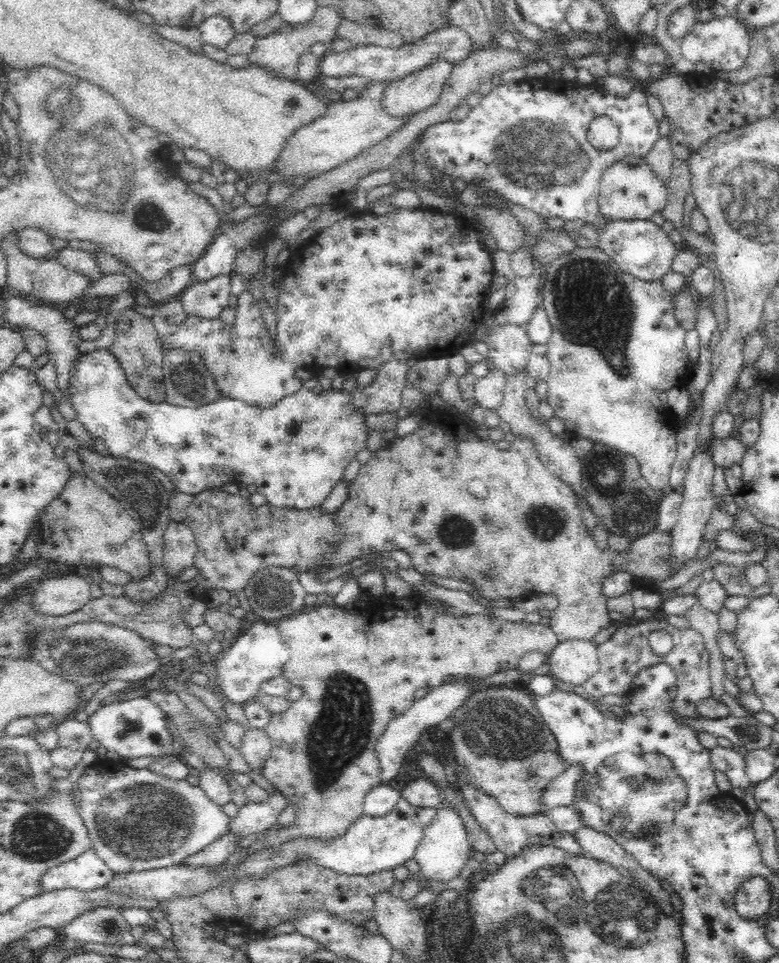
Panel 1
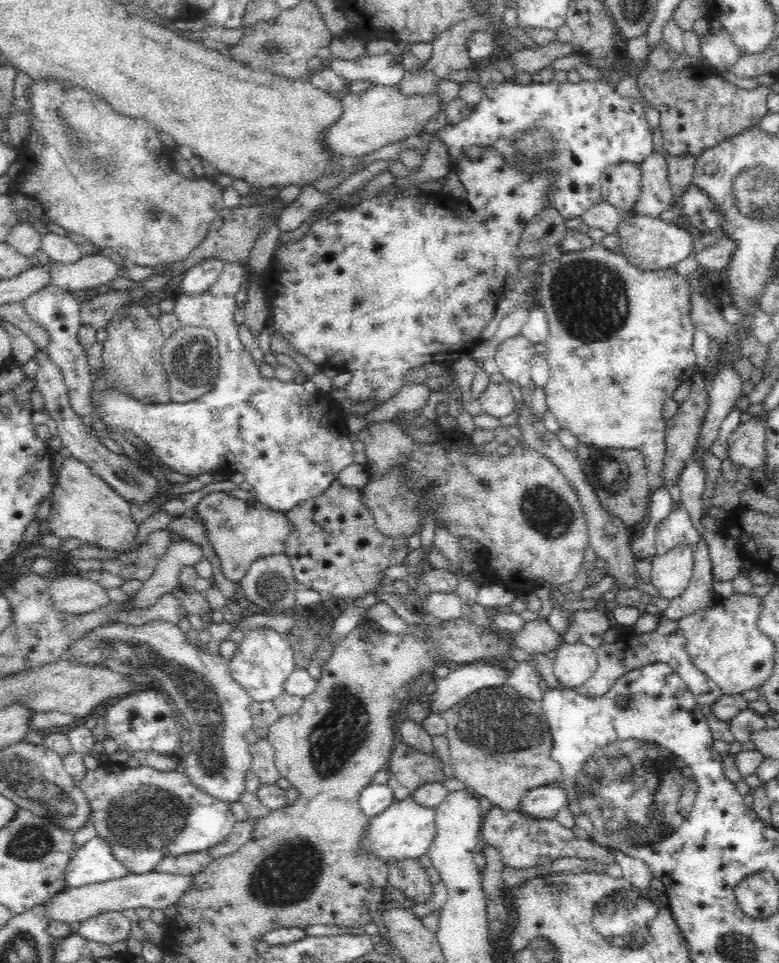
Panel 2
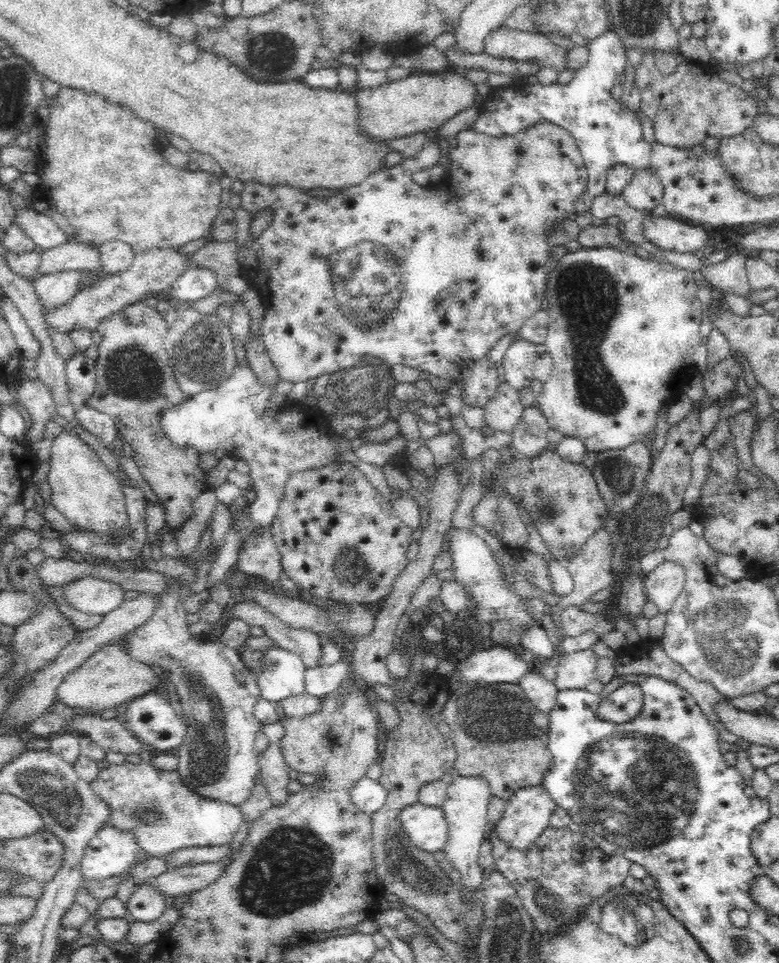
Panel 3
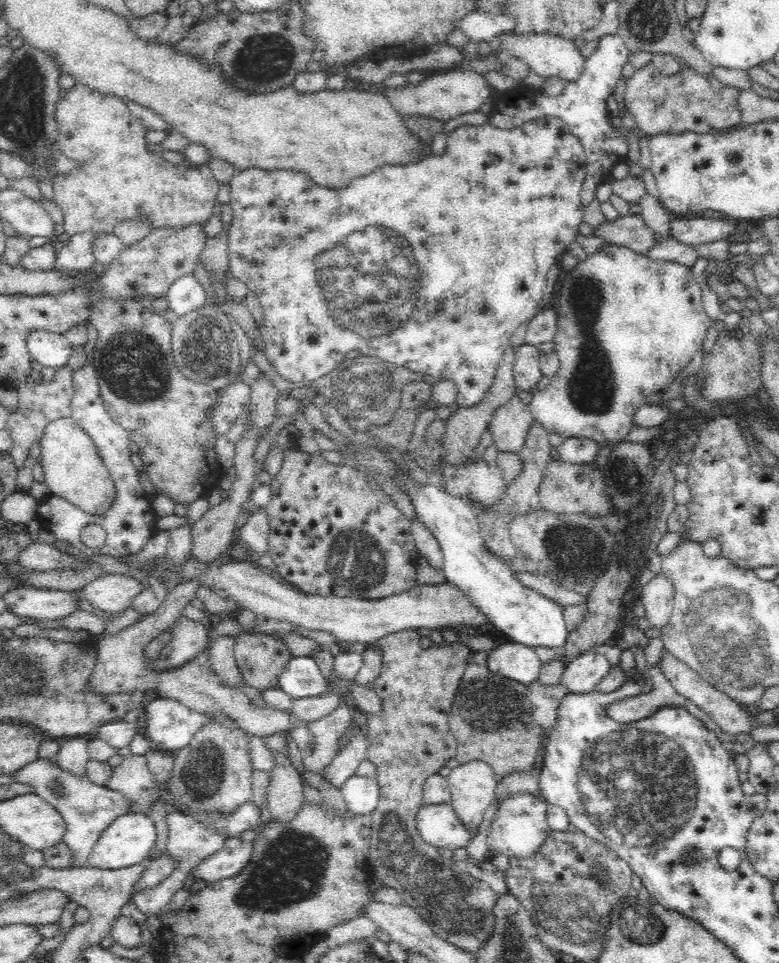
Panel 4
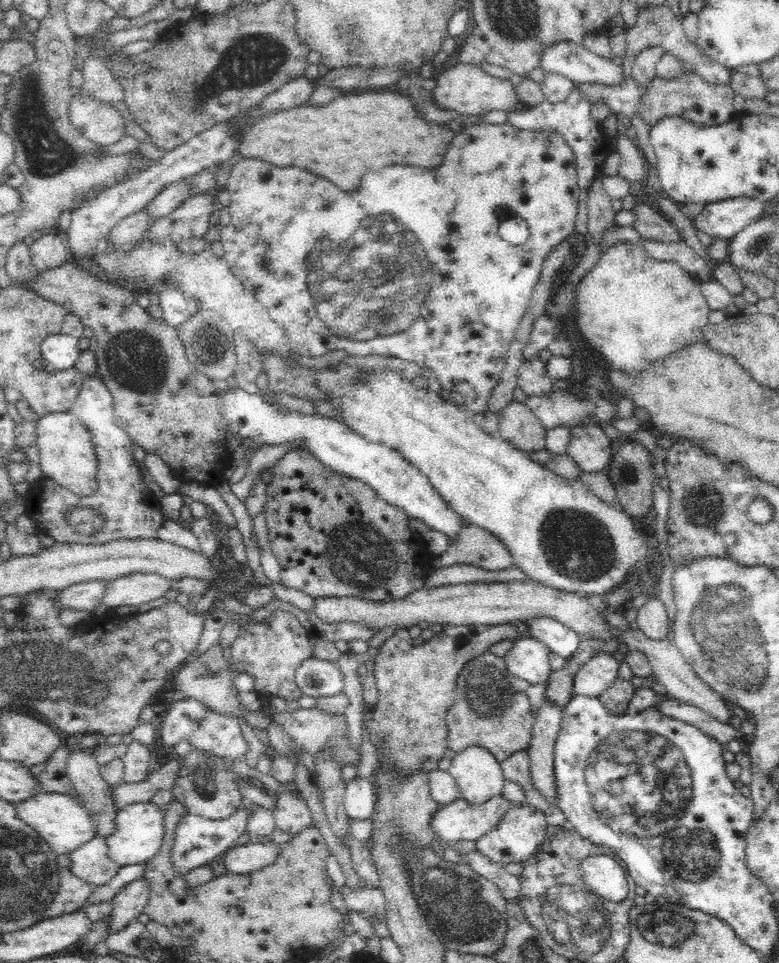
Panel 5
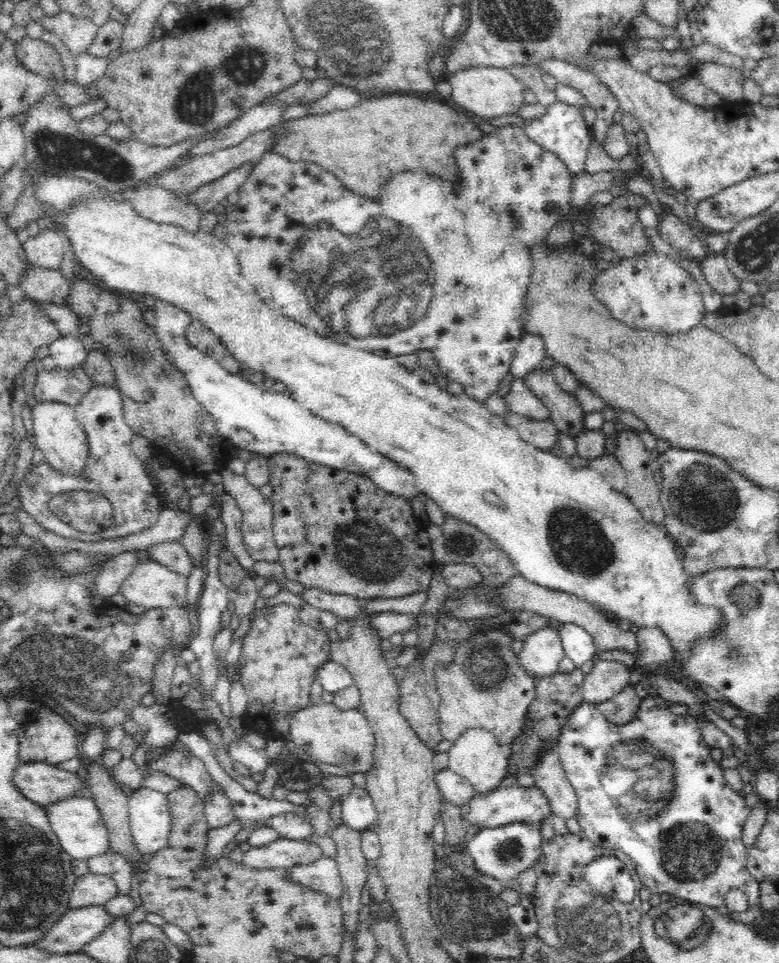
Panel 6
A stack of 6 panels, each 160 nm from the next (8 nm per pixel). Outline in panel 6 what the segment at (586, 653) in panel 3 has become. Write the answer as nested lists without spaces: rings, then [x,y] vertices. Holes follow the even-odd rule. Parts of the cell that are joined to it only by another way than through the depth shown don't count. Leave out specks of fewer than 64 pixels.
[[[597,658],[590,672],[585,674],[583,700],[597,705],[612,698],[630,684],[630,674],[623,663]]]

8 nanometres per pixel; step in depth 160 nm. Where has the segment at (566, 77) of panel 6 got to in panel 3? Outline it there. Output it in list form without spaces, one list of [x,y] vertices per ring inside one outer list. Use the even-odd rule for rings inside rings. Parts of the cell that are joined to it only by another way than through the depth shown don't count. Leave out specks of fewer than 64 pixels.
[[[644,50],[643,62],[635,68],[635,86],[640,90],[638,114],[642,121],[651,120],[655,140],[664,146],[693,148],[706,138],[728,138],[752,127],[758,114],[756,100],[742,88],[728,83],[716,72],[700,70],[698,65],[682,60],[675,72],[662,75],[656,67],[654,50]]]

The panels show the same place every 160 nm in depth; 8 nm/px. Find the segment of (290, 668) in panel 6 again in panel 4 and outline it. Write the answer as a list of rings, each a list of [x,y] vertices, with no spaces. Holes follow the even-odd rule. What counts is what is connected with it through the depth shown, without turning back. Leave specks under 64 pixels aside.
[[[240,634],[231,649],[245,682],[260,692],[277,688],[279,674],[294,657],[282,639],[266,634]]]

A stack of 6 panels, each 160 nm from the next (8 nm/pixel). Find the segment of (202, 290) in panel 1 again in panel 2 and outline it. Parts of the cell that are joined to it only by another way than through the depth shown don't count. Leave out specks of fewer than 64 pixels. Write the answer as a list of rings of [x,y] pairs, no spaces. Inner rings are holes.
[[[226,262],[220,276],[206,292],[196,296],[182,294],[175,300],[173,312],[183,326],[211,328],[218,337],[219,375],[212,390],[190,402],[144,404],[124,391],[118,391],[114,383],[108,383],[102,370],[92,381],[89,401],[95,410],[96,420],[104,422],[104,426],[118,434],[130,432],[143,440],[161,464],[170,470],[192,478],[214,468],[228,475],[240,472],[244,474],[245,481],[253,486],[258,502],[273,512],[286,513],[302,505],[302,502],[322,495],[346,466],[354,464],[354,442],[346,429],[346,416],[341,414],[336,400],[327,394],[308,393],[302,383],[280,381],[265,374],[240,343],[237,323],[233,318],[237,307],[235,296],[244,283],[245,272],[246,266],[241,262]]]

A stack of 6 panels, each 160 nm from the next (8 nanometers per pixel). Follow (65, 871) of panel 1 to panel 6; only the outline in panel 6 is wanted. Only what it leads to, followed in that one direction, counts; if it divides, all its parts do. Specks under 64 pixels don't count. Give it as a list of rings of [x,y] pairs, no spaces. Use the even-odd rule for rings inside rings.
[[[140,787],[129,796],[127,803],[135,850],[148,855],[164,848],[171,831],[167,796],[153,789]]]

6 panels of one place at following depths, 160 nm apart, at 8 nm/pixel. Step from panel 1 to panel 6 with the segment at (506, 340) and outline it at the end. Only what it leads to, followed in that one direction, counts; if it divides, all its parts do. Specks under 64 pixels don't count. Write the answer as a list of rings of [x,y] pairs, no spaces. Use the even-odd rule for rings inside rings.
[[[538,365],[524,378],[524,384],[535,394],[550,411],[550,420],[556,425],[558,432],[566,433],[572,438],[584,430],[585,412],[573,395],[562,390],[551,371]]]

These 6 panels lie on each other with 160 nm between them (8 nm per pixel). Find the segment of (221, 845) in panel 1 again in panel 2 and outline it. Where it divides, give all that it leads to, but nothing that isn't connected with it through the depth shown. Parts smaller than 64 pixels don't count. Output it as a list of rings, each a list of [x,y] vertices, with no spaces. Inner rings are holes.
[[[206,850],[190,854],[181,854],[178,856],[162,858],[162,860],[156,864],[154,871],[159,873],[192,876],[193,874],[204,870],[213,860],[214,857]]]

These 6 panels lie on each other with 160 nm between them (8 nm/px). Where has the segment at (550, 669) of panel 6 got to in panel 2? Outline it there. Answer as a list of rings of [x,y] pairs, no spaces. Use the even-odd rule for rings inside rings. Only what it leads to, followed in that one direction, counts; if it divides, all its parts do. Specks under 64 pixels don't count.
[[[470,662],[451,670],[446,677],[436,678],[436,691],[430,695],[427,708],[439,714],[450,710],[462,698],[476,690],[506,684],[510,671],[494,662]]]

